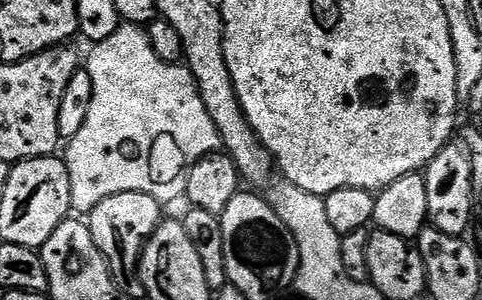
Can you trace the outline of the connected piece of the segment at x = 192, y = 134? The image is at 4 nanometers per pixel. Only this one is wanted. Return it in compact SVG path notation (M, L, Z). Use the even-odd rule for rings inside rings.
M120 24L117 32L113 32L113 36L109 36L109 40L96 42L90 49L91 55L88 58L86 55L85 58L85 68L89 72L89 76L93 76L93 104L89 104L89 116L86 118L85 124L81 124L81 132L77 132L77 136L73 136L66 143L65 161L71 185L72 211L79 216L90 215L91 210L97 208L97 204L101 204L101 200L109 200L109 196L117 196L121 192L141 192L145 196L153 196L161 204L175 202L178 198L182 199L187 193L187 171L193 164L197 164L197 160L216 153L221 146L219 133L201 100L191 69L185 64L161 60L161 56L157 56L157 52L153 52L153 44L149 40L146 29L141 26Z

